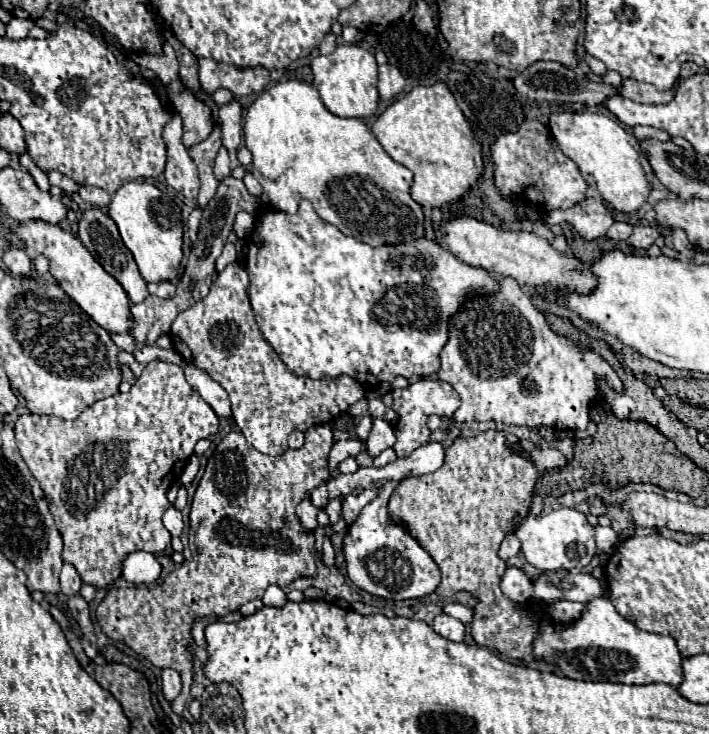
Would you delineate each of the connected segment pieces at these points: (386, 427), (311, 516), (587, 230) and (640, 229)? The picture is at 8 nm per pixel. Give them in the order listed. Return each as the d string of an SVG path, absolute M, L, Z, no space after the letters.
M374 418L370 436L366 440L366 450L370 456L378 456L382 450L390 448L394 442L394 430L390 426L390 422L382 420L382 418Z
M302 500L298 506L296 506L296 516L300 518L302 526L308 530L308 532L314 532L318 528L318 522L316 522L316 514L318 514L320 508L312 506L312 502L306 502Z
M586 198L574 208L546 212L543 214L543 221L550 225L570 222L576 228L576 232L586 240L604 236L606 230L614 224L614 218L602 198Z
M638 224L638 226L634 226L634 232L632 232L632 236L630 236L626 242L628 242L630 246L634 246L634 248L650 248L658 236L660 236L660 234L658 234L656 228Z

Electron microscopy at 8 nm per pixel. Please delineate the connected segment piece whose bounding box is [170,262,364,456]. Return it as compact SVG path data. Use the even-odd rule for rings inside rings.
M240 262L228 264L222 272L218 272L218 278L212 282L208 296L196 302L192 308L180 312L180 316L174 320L170 328L170 338L174 350L180 352L188 364L204 370L214 382L218 382L228 392L232 402L234 422L242 430L248 444L262 454L278 456L288 448L286 440L290 432L294 430L304 432L312 426L328 424L332 418L346 412L350 404L364 398L364 388L350 376L340 376L340 380L308 380L308 378L292 376L292 372L288 372L284 362L270 348L270 344L260 336L258 324L252 318L252 308L246 296L246 288L248 288L248 274L244 266Z

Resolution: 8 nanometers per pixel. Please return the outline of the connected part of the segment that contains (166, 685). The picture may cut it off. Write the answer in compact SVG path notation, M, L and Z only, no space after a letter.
M162 670L162 692L168 702L180 694L180 674L176 670Z

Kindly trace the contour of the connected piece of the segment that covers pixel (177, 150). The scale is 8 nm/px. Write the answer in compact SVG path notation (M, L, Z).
M174 114L172 122L164 126L164 142L168 146L168 160L164 170L166 182L186 198L194 200L200 190L200 178L188 148L182 144L182 120L178 114Z

